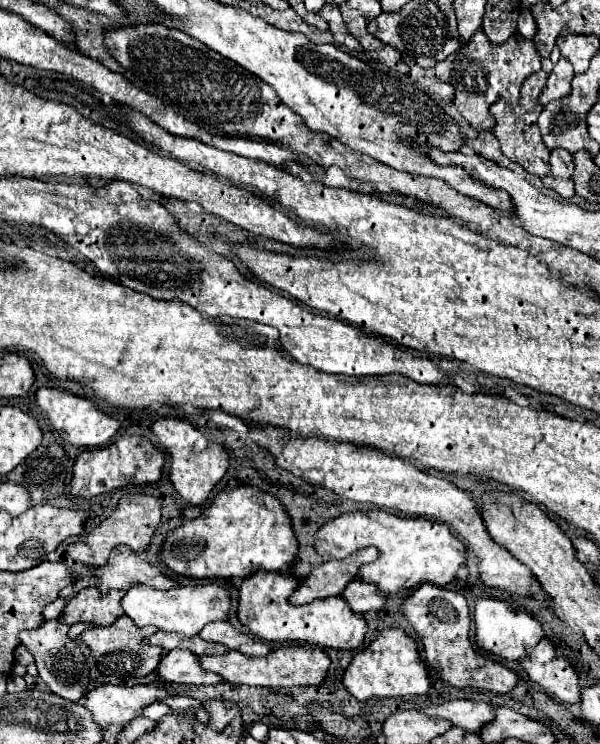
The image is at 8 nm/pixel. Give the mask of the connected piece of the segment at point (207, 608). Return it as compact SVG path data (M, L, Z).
M217 583L177 585L167 591L159 591L159 589L151 589L151 587L143 587L143 585L131 585L121 599L121 607L123 607L125 615L137 627L151 625L161 631L171 631L171 633L179 633L183 637L191 637L191 635L197 635L207 623L217 621L217 619L227 619L229 593Z

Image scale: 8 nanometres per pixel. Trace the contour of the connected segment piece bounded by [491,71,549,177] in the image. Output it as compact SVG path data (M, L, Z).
M537 71L535 75L529 75L523 81L523 85L521 85L521 99L519 99L519 105L515 109L507 107L505 103L503 105L495 103L491 107L491 115L495 119L493 133L495 133L495 137L501 143L503 155L507 159L519 163L527 173L537 175L537 177L545 177L547 171L549 171L549 149L543 145L539 127L537 127L537 117L543 111L543 107L539 103L539 95L541 95L545 83L547 83L547 73L545 71Z

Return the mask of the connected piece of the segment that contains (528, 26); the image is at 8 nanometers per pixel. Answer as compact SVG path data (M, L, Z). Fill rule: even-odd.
M521 9L517 21L517 29L519 29L519 35L523 35L525 39L533 39L537 27L535 27L535 19L533 19L529 9Z

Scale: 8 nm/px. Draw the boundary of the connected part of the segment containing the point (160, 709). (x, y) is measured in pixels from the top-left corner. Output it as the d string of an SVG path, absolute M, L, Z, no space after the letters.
M157 702L144 708L142 711L142 716L152 720L158 720L165 715L168 715L168 714L176 715L177 713L178 712L176 710L173 710L166 704Z

